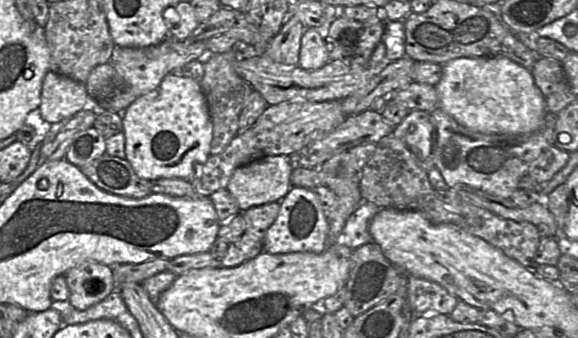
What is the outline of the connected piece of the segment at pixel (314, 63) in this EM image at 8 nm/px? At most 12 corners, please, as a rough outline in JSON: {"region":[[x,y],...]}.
{"region":[[317,28],[305,29],[298,66],[317,70],[330,61]]}

